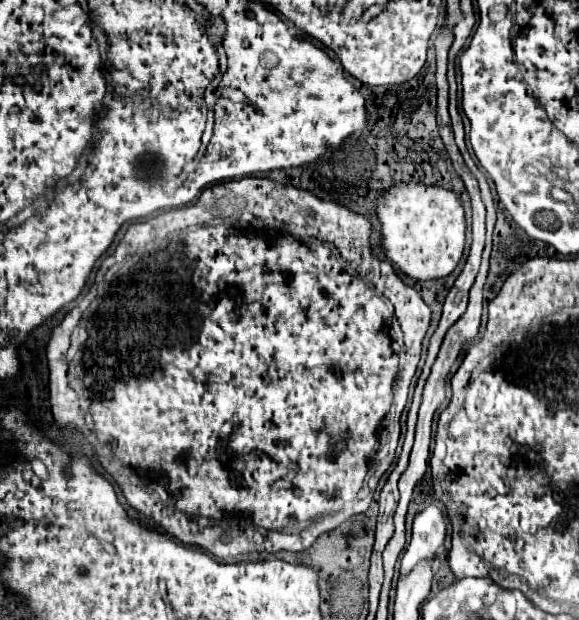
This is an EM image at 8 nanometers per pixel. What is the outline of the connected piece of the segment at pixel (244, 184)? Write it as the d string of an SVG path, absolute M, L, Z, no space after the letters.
M244 177L244 179L236 179L236 181L228 181L228 183L218 183L214 187L208 187L200 195L200 201L194 205L174 209L174 211L164 211L144 223L132 223L128 227L124 239L120 241L118 249L110 255L110 259L102 261L102 265L96 273L96 283L92 285L90 293L86 293L86 297L82 297L78 307L74 307L72 311L66 313L64 321L54 329L52 339L48 343L46 351L48 351L48 365L50 365L50 405L52 405L52 415L54 415L56 425L60 429L68 429L68 425L70 425L70 429L76 429L78 433L82 433L86 443L90 443L94 447L94 453L98 455L98 461L104 467L104 471L120 487L122 495L126 497L126 503L130 507L134 507L138 513L142 513L156 527L164 529L168 535L182 541L184 545L202 547L204 551L208 551L210 555L214 555L220 561L234 561L234 559L242 559L252 553L274 555L278 551L298 553L298 551L308 549L322 533L336 529L352 515L364 513L368 509L368 505L372 501L372 493L374 493L380 477L384 475L384 471L390 467L390 463L394 459L394 449L396 449L396 443L400 437L400 413L405 408L410 379L412 379L416 365L418 365L418 359L420 359L422 339L424 339L428 325L430 325L430 307L422 301L420 293L412 285L406 285L396 275L396 271L392 269L390 263L384 263L382 259L378 259L374 255L372 245L370 245L370 235L372 235L372 223L364 215L354 213L348 207L338 205L334 201L318 199L312 191L304 191L304 189L298 189L290 183L278 183L278 181L260 179L260 177Z

